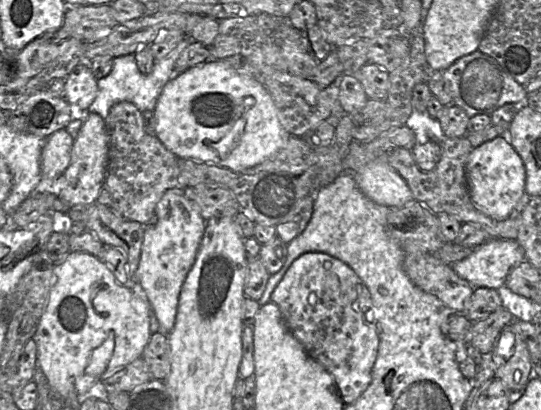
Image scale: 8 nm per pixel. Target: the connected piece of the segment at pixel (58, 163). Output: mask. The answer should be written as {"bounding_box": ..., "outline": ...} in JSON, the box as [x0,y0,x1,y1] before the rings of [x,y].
{"bounding_box":[40,129,74,179],"outline":[[[66,129],[46,138],[40,162],[43,179],[57,179],[65,172],[71,161],[74,141]]]}

